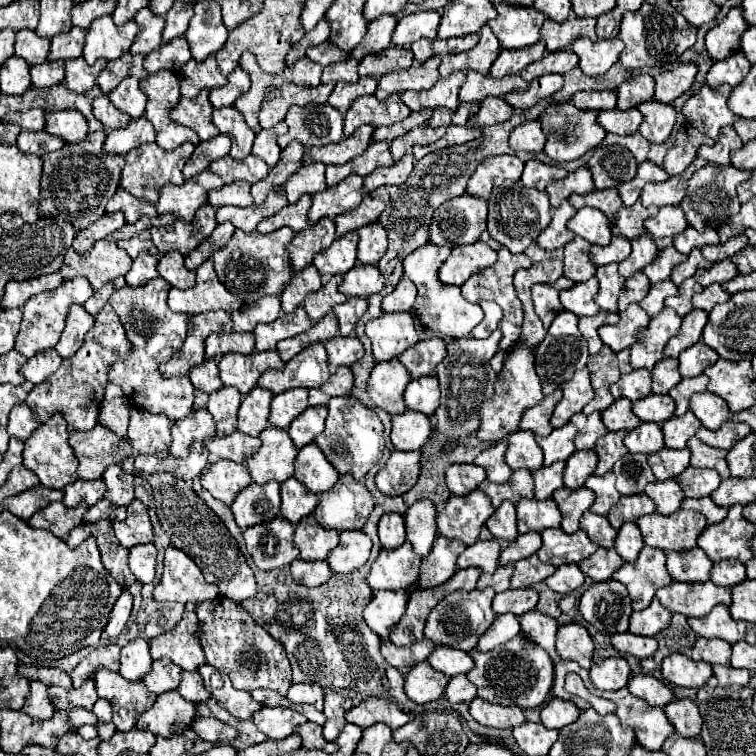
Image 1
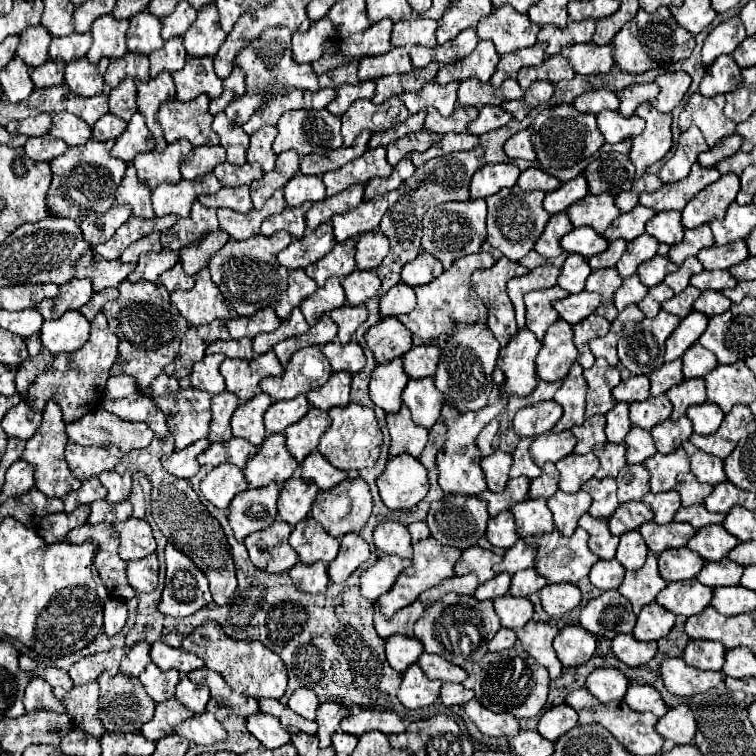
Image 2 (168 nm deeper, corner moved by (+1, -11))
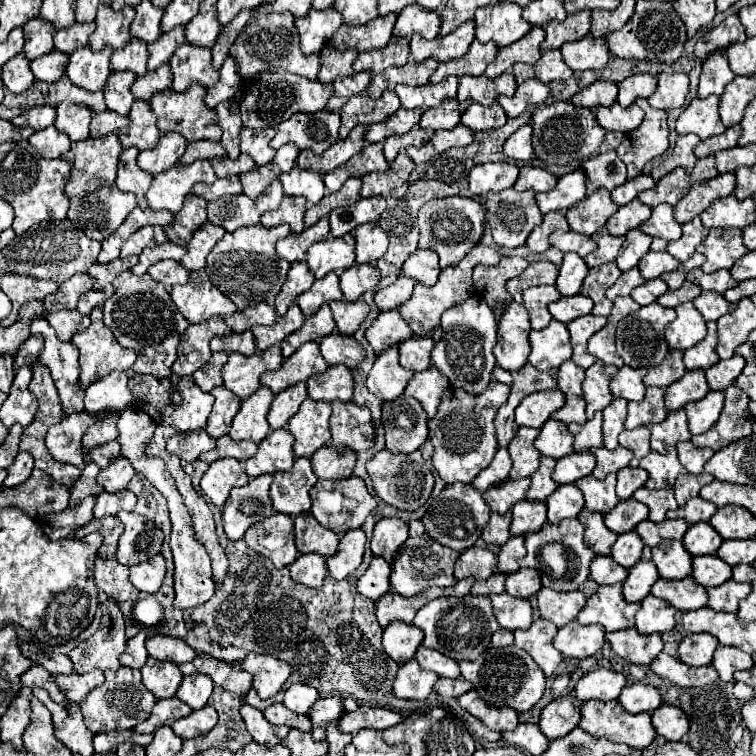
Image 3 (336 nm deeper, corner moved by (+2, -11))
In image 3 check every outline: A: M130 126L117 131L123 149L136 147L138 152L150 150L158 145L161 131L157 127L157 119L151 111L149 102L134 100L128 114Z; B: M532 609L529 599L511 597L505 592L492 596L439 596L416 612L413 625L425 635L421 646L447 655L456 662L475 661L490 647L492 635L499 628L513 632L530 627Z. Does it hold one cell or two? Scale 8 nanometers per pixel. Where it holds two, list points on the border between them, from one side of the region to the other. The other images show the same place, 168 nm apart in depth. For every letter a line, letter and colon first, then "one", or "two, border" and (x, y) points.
A: one
B: two, border (490, 596), (492, 612), (499, 627)

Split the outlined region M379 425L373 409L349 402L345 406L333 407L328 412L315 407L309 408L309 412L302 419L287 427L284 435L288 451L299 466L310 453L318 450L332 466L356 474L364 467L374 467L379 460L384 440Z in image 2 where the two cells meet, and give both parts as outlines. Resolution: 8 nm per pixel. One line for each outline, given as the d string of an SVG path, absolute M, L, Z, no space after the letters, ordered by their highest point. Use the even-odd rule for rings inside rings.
M349 402L345 406L331 408L328 415L331 425L320 439L318 453L323 454L332 466L351 474L356 474L364 467L374 467L379 460L384 437L373 409Z
M311 407L302 419L287 427L284 432L286 445L299 466L310 453L317 450L321 437L330 425L328 412Z

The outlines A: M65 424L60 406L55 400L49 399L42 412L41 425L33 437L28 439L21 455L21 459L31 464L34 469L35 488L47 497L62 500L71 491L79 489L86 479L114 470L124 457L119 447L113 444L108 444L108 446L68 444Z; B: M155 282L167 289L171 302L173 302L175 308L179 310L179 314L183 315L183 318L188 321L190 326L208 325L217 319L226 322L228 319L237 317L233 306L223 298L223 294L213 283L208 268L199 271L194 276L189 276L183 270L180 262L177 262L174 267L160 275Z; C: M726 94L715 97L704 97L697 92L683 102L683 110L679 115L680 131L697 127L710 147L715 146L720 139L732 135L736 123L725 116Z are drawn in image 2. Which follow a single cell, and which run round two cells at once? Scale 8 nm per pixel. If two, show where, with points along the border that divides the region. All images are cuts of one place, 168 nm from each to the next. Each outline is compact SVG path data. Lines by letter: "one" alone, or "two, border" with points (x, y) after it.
A: two, border (67, 443), (63, 452), (64, 459), (70, 472), (82, 481)
B: two, border (194, 276), (193, 285), (190, 288), (172, 290), (169, 293)
C: one

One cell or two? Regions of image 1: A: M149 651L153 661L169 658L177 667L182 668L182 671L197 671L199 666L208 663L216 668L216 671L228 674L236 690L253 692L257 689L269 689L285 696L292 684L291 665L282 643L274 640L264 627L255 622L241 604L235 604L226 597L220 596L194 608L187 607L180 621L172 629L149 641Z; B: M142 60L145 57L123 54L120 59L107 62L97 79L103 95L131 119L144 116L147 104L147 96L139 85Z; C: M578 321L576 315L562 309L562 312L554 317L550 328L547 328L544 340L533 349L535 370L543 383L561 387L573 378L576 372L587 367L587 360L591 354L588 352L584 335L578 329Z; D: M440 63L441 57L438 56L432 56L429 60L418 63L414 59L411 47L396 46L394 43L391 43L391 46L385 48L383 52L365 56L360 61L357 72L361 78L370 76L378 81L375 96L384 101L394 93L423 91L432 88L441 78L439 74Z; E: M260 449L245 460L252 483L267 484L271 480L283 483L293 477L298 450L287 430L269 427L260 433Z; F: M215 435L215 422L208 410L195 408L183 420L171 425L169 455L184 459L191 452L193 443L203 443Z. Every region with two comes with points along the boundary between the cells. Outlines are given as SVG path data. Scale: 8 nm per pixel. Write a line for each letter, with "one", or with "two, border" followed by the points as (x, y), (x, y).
A: two, border (194, 608), (199, 623), (198, 636), (206, 662)
B: two, border (138, 81), (134, 76), (125, 77), (108, 96)
C: one
D: two, border (414, 60), (406, 69), (384, 73), (377, 80)
E: one
F: one

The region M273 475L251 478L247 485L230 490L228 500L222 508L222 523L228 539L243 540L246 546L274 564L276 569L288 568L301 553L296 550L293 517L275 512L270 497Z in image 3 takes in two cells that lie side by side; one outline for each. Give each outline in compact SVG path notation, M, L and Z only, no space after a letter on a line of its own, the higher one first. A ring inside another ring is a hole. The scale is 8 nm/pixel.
M260 475L251 478L247 485L230 490L221 516L228 539L243 540L249 527L273 515L275 509L270 497L272 480L273 475Z
M274 512L269 519L263 519L260 523L255 523L253 527L249 527L244 534L243 541L246 546L264 557L274 564L276 569L288 568L294 563L301 553L296 550L293 517Z

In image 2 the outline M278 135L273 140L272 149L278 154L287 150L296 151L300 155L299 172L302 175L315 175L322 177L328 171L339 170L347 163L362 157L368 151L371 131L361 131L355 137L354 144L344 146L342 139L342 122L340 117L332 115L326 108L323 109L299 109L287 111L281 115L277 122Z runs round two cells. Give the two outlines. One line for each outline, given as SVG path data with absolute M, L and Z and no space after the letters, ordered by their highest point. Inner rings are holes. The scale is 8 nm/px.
M326 108L287 111L281 115L276 127L278 135L272 144L272 149L276 154L292 150L296 151L300 156L310 154L323 155L344 146L341 119L332 115Z
M361 131L358 137L355 137L354 144L341 146L330 153L323 155L310 154L300 156L299 172L302 175L315 175L322 177L328 171L339 170L347 163L362 157L365 151L368 151L369 140L371 140L371 131Z

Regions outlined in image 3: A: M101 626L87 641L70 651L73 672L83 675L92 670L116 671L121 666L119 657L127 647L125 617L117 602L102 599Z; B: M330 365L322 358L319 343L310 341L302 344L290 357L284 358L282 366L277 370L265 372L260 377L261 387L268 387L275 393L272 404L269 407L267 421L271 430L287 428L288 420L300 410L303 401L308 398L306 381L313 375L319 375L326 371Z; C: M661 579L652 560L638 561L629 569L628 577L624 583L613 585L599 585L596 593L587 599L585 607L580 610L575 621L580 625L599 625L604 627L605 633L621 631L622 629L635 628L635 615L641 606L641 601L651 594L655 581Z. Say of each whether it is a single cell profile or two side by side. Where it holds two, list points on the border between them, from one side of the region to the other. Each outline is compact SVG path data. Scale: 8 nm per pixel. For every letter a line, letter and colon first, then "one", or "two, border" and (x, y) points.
A: one
B: two, border (304, 384), (297, 382), (275, 394)
C: two, border (623, 583), (622, 595), (629, 602), (640, 602)

